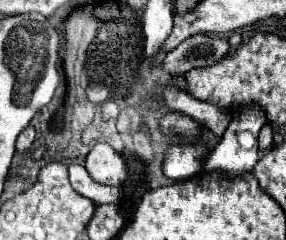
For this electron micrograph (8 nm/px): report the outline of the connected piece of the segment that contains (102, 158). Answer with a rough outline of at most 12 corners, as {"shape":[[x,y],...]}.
{"shape":[[108,143],[90,149],[86,169],[94,181],[122,185],[124,159]]}

